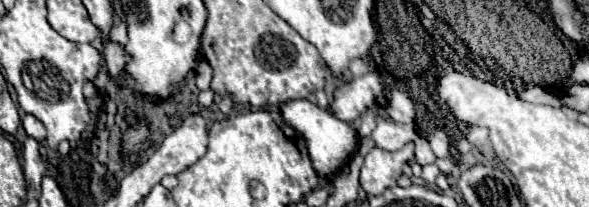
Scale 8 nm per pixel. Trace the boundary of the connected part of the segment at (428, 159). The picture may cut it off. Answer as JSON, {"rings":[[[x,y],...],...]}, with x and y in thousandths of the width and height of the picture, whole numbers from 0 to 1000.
{"rings":[[[708,667],[705,676],[705,763],[715,802],[722,792],[735,792],[739,783],[739,744],[728,715],[728,686],[722,667]]]}

